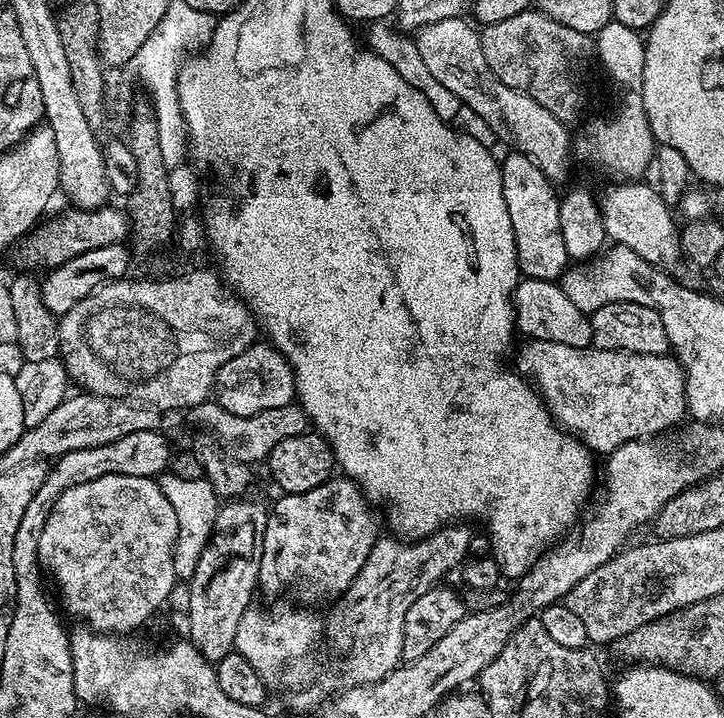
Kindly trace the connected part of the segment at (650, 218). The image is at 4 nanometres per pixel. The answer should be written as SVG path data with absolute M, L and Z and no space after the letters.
M612 182L612 185L604 192L604 197L598 200L598 211L604 223L605 237L613 245L622 244L634 250L634 254L642 257L647 264L653 264L656 268L662 268L665 272L672 274L677 270L682 253L680 250L680 228L676 220L672 217L669 201L660 195L655 187L652 188L645 182Z

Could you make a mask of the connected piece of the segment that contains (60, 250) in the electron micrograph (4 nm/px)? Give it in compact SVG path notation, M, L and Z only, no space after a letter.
M105 206L103 208L94 208L91 210L71 210L72 212L64 212L60 216L60 220L52 220L41 223L32 229L23 240L15 245L16 260L21 264L21 269L36 270L32 268L54 269L62 266L66 262L70 262L70 258L78 258L78 254L86 254L86 250L99 250L102 246L114 246L115 244L124 244L130 236L130 221L127 211L123 207L112 208L113 206Z

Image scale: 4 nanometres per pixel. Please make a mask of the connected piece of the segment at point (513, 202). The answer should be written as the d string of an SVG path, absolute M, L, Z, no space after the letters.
M509 151L508 157L500 160L500 173L502 174L502 195L506 197L506 210L510 210L510 226L514 226L514 242L516 243L516 257L518 258L518 266L521 273L530 280L550 280L559 281L563 277L566 269L569 267L570 261L566 254L566 242L560 233L560 201L561 197L556 196L553 181L546 178L546 174L542 174L542 170L538 170L538 166L534 166L534 162L530 162L530 158L526 158L521 152Z

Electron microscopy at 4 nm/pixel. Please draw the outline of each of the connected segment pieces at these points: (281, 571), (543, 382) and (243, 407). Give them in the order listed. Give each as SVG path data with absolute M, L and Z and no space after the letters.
M333 478L322 486L314 486L314 490L289 492L277 497L268 508L266 534L262 538L259 591L268 596L292 591L304 606L315 605L315 600L331 601L339 597L354 582L354 578L358 578L358 570L366 566L370 550L374 550L376 541L381 539L380 524L372 513L373 505L365 498L364 491L347 478Z
M528 340L517 354L514 368L539 392L541 401L552 413L552 419L561 428L583 440L596 454L607 454L631 440L659 437L667 428L675 429L685 419L688 411L684 369L671 354L655 356L637 352L614 352L595 346L571 348L562 346L562 342Z
M266 342L253 344L220 367L213 388L215 403L239 417L250 417L263 410L291 404L295 394L296 376L288 360Z

